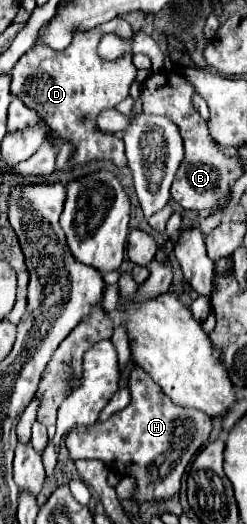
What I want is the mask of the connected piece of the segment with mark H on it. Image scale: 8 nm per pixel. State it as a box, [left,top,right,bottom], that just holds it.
[66,363,212,501]

